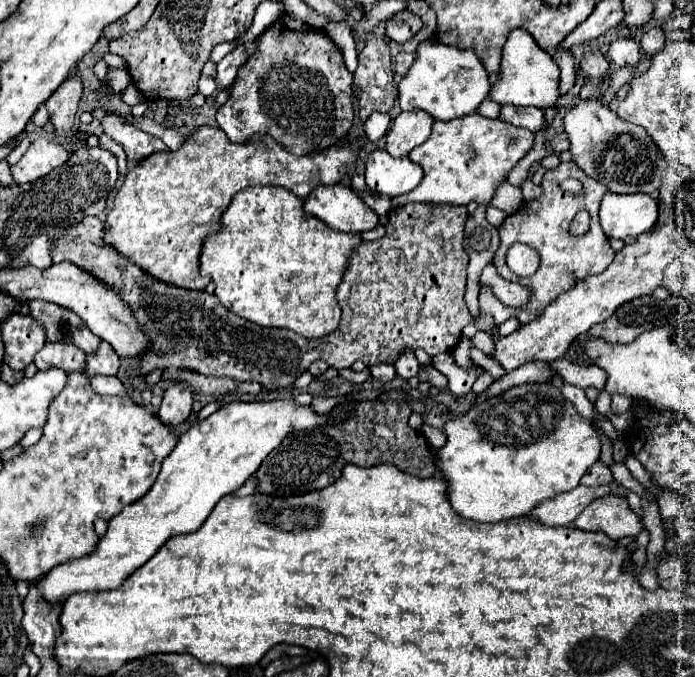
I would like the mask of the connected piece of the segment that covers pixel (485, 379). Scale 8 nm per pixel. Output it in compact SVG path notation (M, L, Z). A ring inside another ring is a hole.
M482 371L478 377L476 377L476 381L474 381L474 387L472 387L472 391L476 393L476 395L480 395L484 389L488 389L488 385L494 381L494 377L490 375L490 373L486 373L486 371Z

